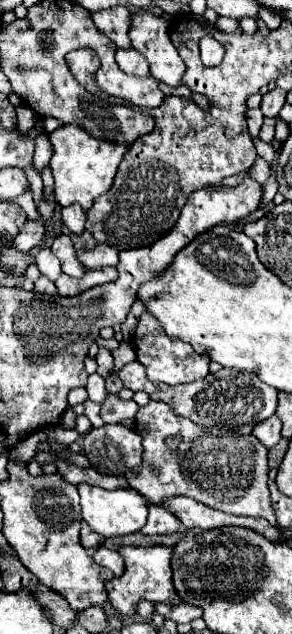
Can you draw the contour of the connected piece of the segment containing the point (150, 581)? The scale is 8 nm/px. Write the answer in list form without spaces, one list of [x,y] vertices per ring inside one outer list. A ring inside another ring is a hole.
[[[151,545],[151,547],[119,547],[119,553],[125,561],[125,573],[117,579],[107,581],[107,593],[111,605],[121,613],[121,615],[133,615],[137,609],[137,603],[141,599],[153,601],[153,603],[167,603],[167,605],[177,605],[181,599],[177,597],[171,581],[171,547],[163,545]]]

